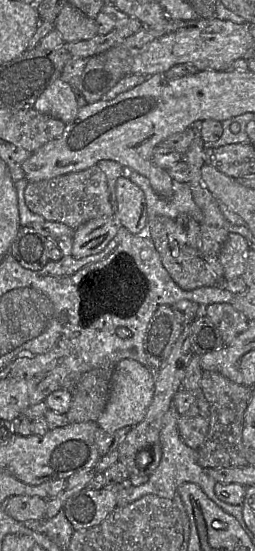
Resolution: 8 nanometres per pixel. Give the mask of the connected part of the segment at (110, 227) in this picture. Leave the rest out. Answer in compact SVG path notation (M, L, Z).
M114 217L90 220L74 230L71 256L84 258L103 251L118 233Z

